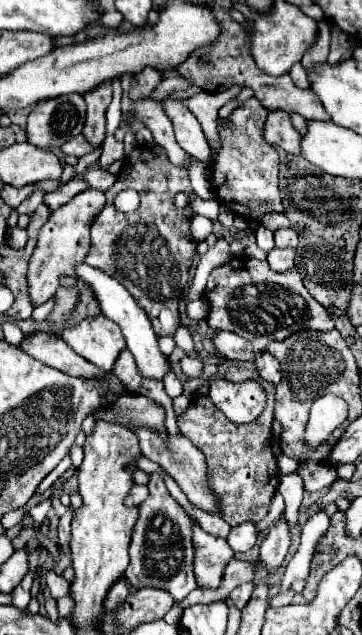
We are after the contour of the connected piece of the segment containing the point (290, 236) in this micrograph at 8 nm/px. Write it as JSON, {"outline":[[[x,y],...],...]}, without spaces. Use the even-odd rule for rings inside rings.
{"outline":[[[290,227],[290,229],[278,229],[274,233],[274,241],[276,241],[276,247],[284,249],[284,247],[296,247],[298,245],[298,233]]]}

